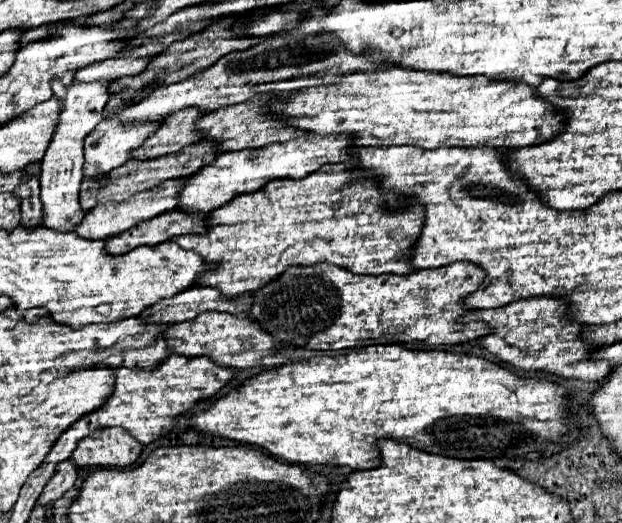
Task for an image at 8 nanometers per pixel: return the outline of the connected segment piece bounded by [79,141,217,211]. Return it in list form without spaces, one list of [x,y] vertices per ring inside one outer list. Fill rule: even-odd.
[[[199,141],[199,143],[187,145],[185,149],[181,149],[175,155],[165,155],[165,157],[147,159],[147,161],[131,159],[125,165],[121,165],[119,169],[113,169],[111,173],[107,173],[105,179],[83,179],[81,193],[79,193],[79,203],[83,205],[83,211],[89,211],[91,207],[95,207],[99,203],[123,201],[123,199],[131,197],[133,193],[139,193],[139,191],[145,191],[145,189],[151,189],[151,187],[159,185],[161,181],[187,177],[187,175],[199,171],[201,167],[209,165],[215,159],[215,155],[217,155],[217,151],[215,151],[215,145],[211,141]]]

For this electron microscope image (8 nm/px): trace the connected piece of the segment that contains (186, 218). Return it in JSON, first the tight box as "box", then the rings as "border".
{"box":[105,211,205,255],"border":[[[171,211],[153,217],[151,221],[141,221],[135,229],[127,229],[123,235],[109,237],[105,241],[105,251],[111,255],[121,255],[139,245],[159,245],[175,235],[185,233],[205,233],[203,213],[187,215],[183,211]]]}

